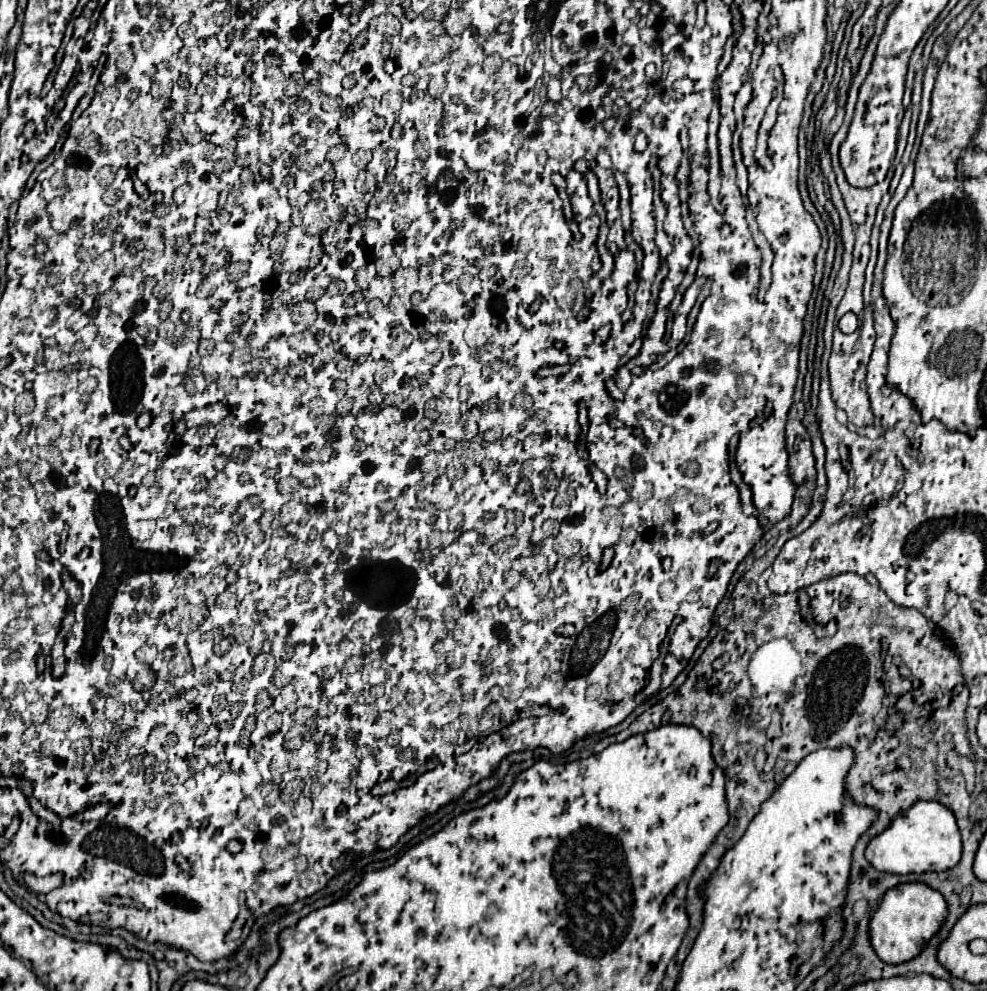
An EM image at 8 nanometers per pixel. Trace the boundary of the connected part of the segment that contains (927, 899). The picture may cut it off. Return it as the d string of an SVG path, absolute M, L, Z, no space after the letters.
M910 882L888 890L876 914L870 920L870 940L876 954L886 964L900 964L912 960L926 948L932 936L940 930L940 926L946 920L946 912L948 908L944 896L926 884Z

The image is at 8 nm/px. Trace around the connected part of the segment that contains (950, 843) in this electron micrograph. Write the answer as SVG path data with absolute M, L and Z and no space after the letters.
M916 802L910 810L902 812L890 828L880 836L872 838L866 848L866 860L880 872L898 876L922 874L922 872L944 872L954 868L962 856L960 830L954 814L940 802Z

